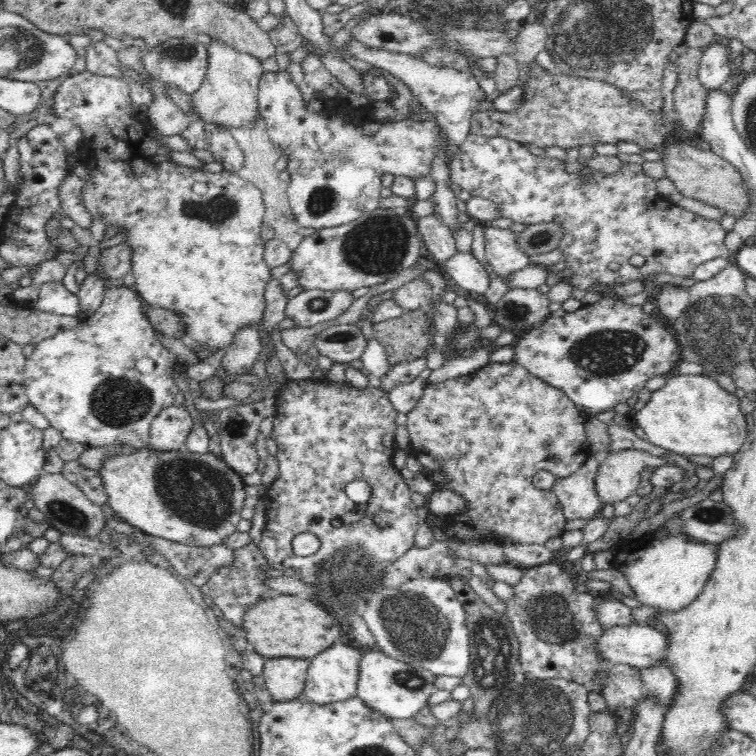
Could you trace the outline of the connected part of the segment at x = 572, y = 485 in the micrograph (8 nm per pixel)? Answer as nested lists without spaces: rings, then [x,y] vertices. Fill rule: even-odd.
[[[589,453],[585,464],[570,476],[558,478],[551,490],[562,505],[566,522],[576,518],[591,519],[600,514],[602,499],[596,491],[596,476],[601,466],[601,455]]]

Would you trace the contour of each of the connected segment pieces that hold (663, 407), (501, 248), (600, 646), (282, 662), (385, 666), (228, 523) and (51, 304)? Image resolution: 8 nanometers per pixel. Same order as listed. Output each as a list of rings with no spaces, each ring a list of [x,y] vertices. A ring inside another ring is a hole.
[[[669,374],[665,385],[652,392],[650,400],[631,419],[646,433],[648,442],[664,450],[689,456],[735,455],[746,442],[748,424],[746,413],[740,409],[741,400],[718,385],[715,378],[698,374]]]
[[[485,226],[485,229],[486,262],[503,281],[506,280],[510,274],[514,274],[516,271],[522,271],[524,268],[531,266],[531,256],[518,247],[516,233],[510,229],[506,230],[506,228]]]
[[[634,622],[605,627],[594,647],[610,665],[621,663],[646,669],[667,659],[668,638],[655,626]]]
[[[290,656],[268,659],[266,657],[263,678],[267,692],[274,702],[299,699],[304,693],[310,661],[292,659]]]
[[[377,649],[365,650],[360,662],[357,698],[360,698],[369,708],[382,712],[391,720],[410,719],[429,706],[429,698],[437,691],[434,687],[435,679],[436,675],[424,668],[395,660]]]
[[[142,447],[108,457],[99,470],[108,504],[120,518],[147,535],[209,547],[236,532],[247,496],[246,484],[218,455]]]
[[[63,283],[41,284],[38,296],[38,300],[31,304],[38,310],[59,316],[77,316],[80,312],[78,295],[68,291]]]

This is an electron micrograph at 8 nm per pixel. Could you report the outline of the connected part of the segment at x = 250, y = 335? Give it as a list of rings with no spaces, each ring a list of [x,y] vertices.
[[[243,327],[227,348],[221,359],[221,366],[228,374],[238,376],[252,370],[260,356],[262,341],[260,331],[254,327]]]

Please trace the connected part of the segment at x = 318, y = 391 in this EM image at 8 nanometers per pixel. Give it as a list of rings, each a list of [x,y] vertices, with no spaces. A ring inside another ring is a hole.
[[[310,378],[297,381],[288,380],[284,386],[282,386],[282,390],[280,390],[278,396],[275,397],[275,418],[270,437],[274,439],[277,444],[278,453],[276,458],[279,460],[280,474],[278,475],[278,478],[268,486],[263,497],[264,502],[266,503],[267,523],[260,542],[258,543],[258,547],[260,547],[260,551],[264,553],[264,557],[266,557],[268,565],[270,565],[271,568],[283,571],[286,570],[287,567],[290,567],[296,572],[296,578],[318,588],[317,594],[311,599],[320,604],[322,608],[326,609],[328,612],[336,612],[336,614],[345,616],[347,616],[347,614],[345,614],[346,609],[348,609],[348,611],[350,609],[356,609],[356,611],[362,612],[367,604],[367,598],[363,598],[363,596],[359,596],[359,594],[368,589],[369,597],[372,592],[371,586],[383,575],[386,568],[394,561],[397,561],[406,551],[410,551],[415,546],[415,536],[417,535],[420,524],[419,507],[412,502],[412,498],[410,497],[413,492],[410,490],[410,487],[406,485],[406,481],[404,481],[401,473],[393,464],[393,456],[398,449],[395,441],[396,435],[394,435],[396,434],[396,428],[398,428],[398,425],[396,425],[397,411],[394,409],[392,403],[390,403],[388,395],[380,388],[372,387],[370,385],[358,388],[348,382],[336,383],[327,379],[315,380]],[[352,480],[365,480],[370,485],[371,496],[367,502],[364,520],[344,525],[339,522],[342,516],[348,514],[348,512],[354,512],[357,508],[357,504],[354,503],[348,495],[346,495],[346,491],[344,491],[346,484],[352,482]],[[380,512],[389,516],[390,526],[380,527],[374,524],[374,516],[380,514]],[[303,532],[310,532],[320,539],[320,550],[318,550],[316,554],[312,554],[312,556],[296,556],[296,554],[293,553],[292,539]]]

